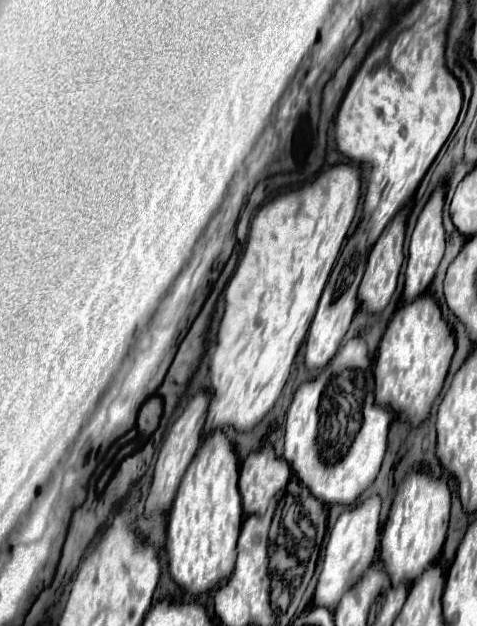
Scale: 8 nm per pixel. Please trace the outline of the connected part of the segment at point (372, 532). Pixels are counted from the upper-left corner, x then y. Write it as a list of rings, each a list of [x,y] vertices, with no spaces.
[[[368,496],[364,498],[358,506],[354,506],[348,512],[342,512],[340,518],[336,520],[328,546],[326,546],[326,560],[324,568],[314,592],[314,604],[316,606],[326,606],[326,608],[336,608],[340,596],[364,574],[364,570],[370,566],[376,554],[376,544],[378,544],[378,532],[380,532],[380,498],[378,496]]]

